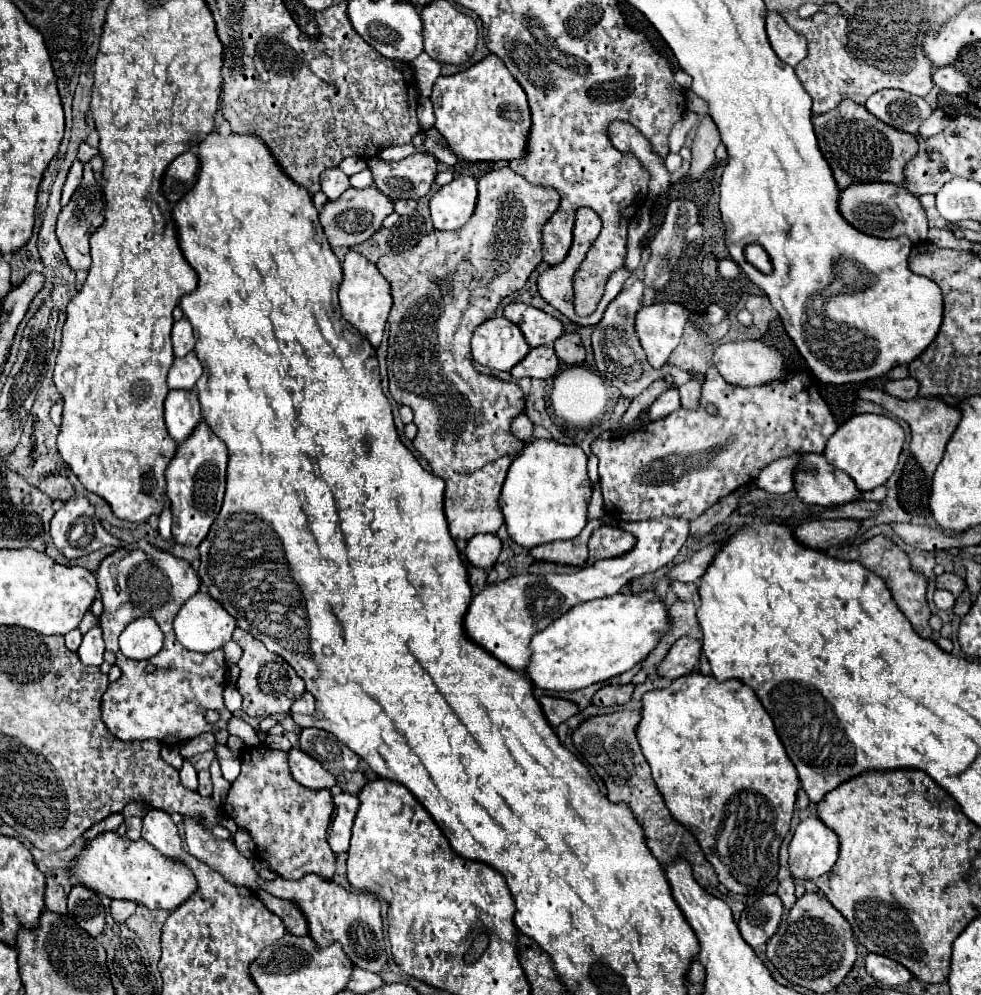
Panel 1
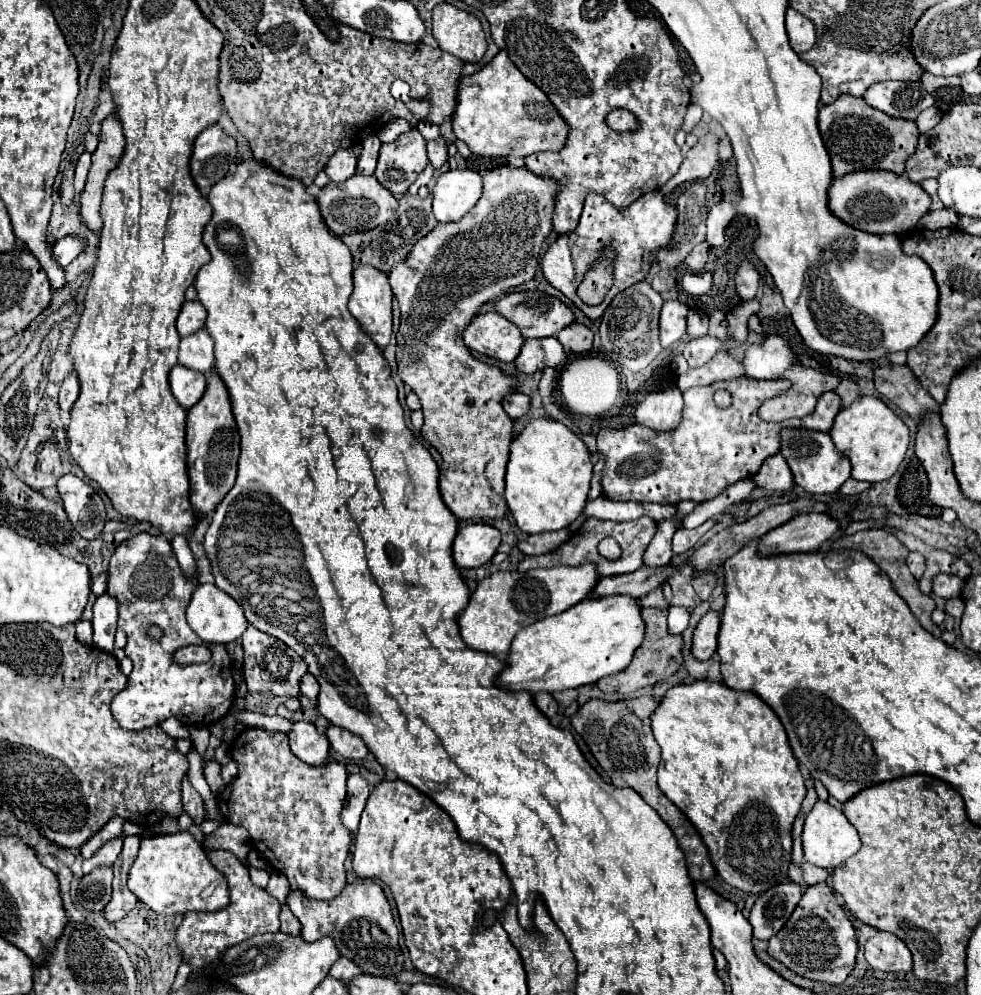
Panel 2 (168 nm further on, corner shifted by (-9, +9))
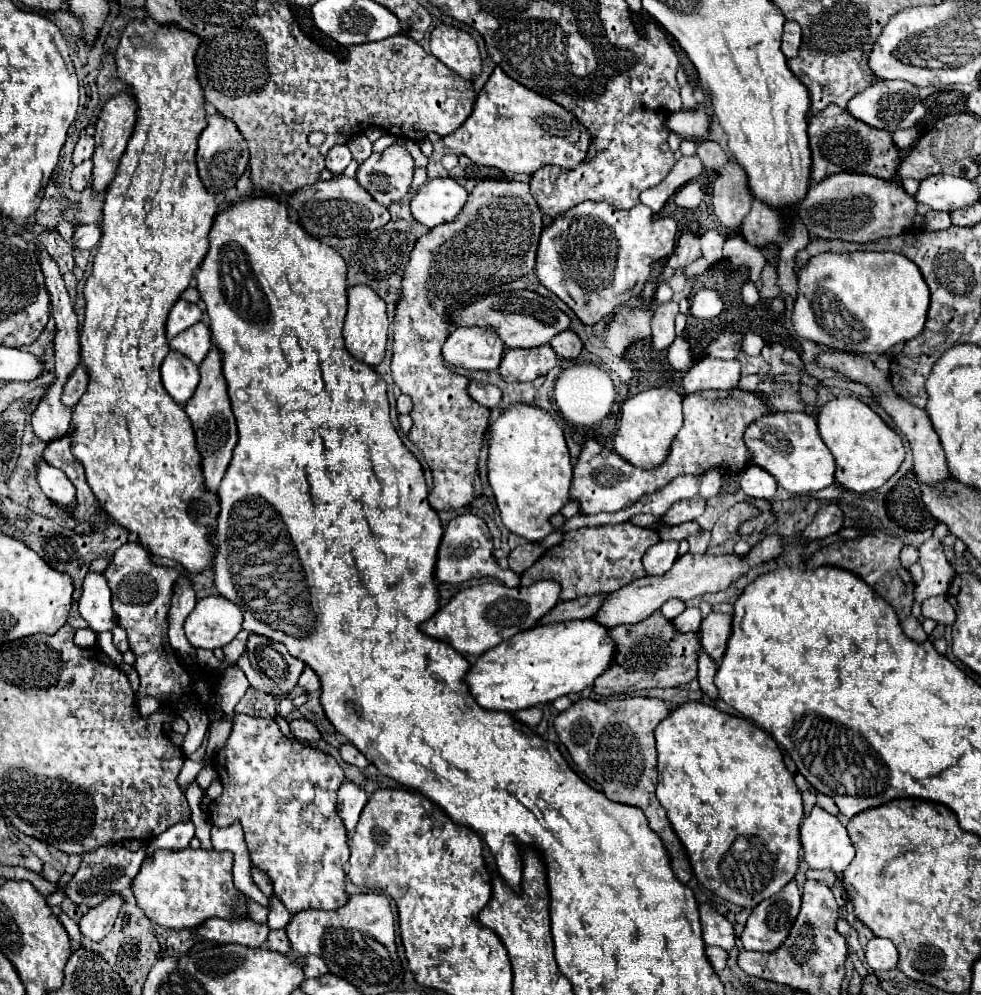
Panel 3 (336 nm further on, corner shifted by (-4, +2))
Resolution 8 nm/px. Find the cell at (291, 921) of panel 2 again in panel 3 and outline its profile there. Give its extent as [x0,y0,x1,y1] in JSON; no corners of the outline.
[267,930,291,954]

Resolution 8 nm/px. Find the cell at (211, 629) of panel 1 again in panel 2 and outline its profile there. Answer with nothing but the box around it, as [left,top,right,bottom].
[186,585,248,643]

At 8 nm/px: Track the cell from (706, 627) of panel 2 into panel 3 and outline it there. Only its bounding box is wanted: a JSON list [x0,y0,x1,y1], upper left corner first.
[699,612,731,664]

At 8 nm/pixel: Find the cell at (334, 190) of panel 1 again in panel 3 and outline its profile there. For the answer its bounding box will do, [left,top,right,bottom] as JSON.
[325,146,351,174]

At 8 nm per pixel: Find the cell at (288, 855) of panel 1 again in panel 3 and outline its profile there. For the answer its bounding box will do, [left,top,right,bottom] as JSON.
[209,714,349,914]

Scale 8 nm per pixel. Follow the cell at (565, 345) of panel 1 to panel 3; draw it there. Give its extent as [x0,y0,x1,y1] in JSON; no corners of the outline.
[551,330,583,360]

